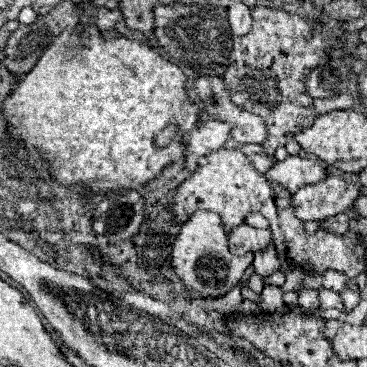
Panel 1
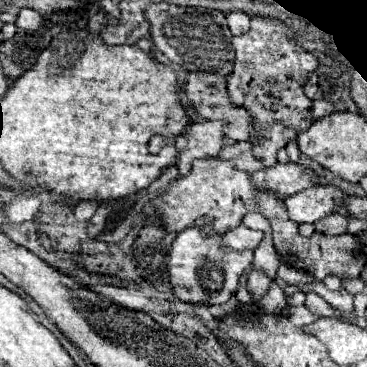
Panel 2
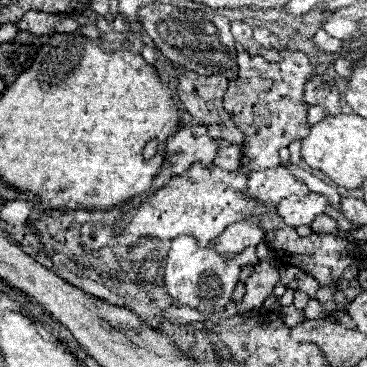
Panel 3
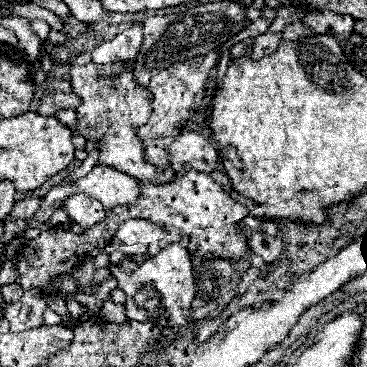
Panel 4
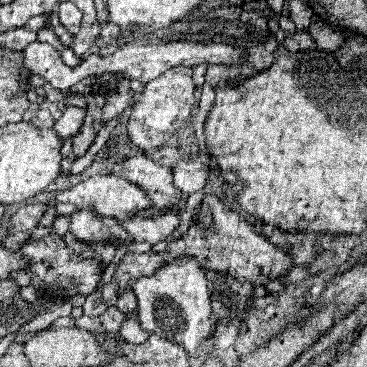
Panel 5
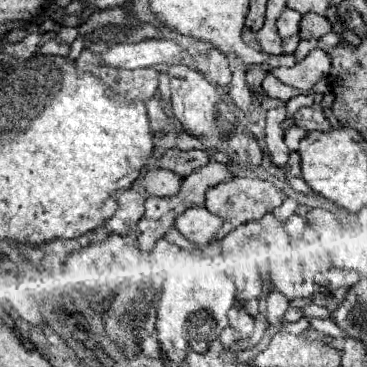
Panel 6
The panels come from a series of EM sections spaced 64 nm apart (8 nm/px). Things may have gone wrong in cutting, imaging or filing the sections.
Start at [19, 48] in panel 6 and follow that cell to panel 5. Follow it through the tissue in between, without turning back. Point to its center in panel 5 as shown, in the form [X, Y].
[326, 37]

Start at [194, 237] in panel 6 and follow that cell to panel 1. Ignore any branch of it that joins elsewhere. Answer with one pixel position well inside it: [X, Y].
[244, 240]

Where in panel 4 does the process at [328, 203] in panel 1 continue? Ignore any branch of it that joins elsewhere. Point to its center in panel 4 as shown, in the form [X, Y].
[82, 210]

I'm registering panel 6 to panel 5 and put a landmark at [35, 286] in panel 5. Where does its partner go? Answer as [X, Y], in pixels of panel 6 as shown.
[337, 285]

